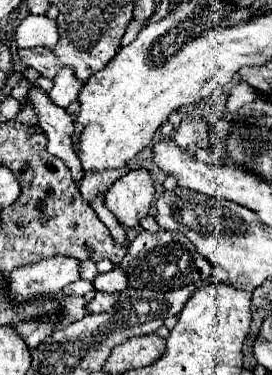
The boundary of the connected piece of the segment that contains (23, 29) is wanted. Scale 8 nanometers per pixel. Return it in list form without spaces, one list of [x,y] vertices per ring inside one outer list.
[[[26,16],[16,30],[18,48],[36,48],[36,46],[56,46],[58,28],[56,22],[46,16]]]

